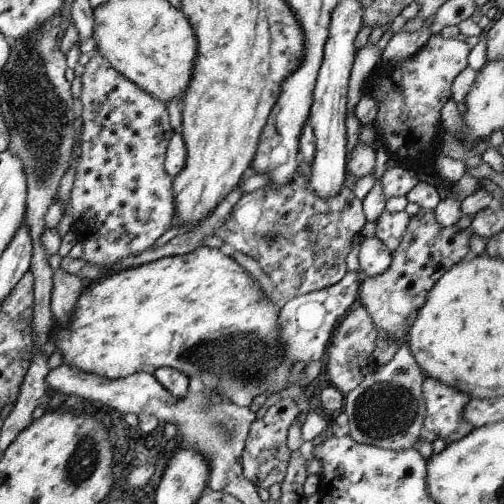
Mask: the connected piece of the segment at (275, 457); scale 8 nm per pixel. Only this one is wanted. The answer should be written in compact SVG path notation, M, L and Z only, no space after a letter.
M288 396L278 397L270 403L270 407L262 419L254 419L252 422L241 454L241 463L243 475L250 482L253 482L258 489L268 489L274 483L281 483L285 479L291 455L290 448L286 446L288 430L290 430L292 422L297 420L300 412L302 410L292 398Z

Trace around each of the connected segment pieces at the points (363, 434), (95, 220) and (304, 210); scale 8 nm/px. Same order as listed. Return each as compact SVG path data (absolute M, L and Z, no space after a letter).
M404 343L387 365L370 371L354 390L345 395L344 414L348 416L348 424L344 432L356 442L385 449L417 448L419 445L416 442L420 438L420 430L422 430L426 414L422 388L425 378L426 376L410 352L409 343Z
M98 52L90 55L89 61L85 64L84 74L81 77L82 92L81 101L83 106L82 121L84 130L82 133L82 146L79 165L77 167L77 174L73 183L71 192L71 204L73 208L74 221L71 230L76 234L78 242L83 243L84 260L89 263L106 267L114 266L122 257L137 255L139 252L146 250L153 246L154 242L168 232L174 226L175 215L177 208L175 207L175 192L173 191L173 180L165 169L165 154L169 140L174 136L174 131L170 125L168 110L161 100L154 98L149 92L142 90L133 82L130 82L125 76L122 76L114 67Z
M300 180L292 182L285 187L275 188L270 184L265 188L257 189L251 193L242 195L240 200L238 200L234 205L234 208L232 208L232 212L230 212L226 217L226 220L213 232L212 235L222 238L223 242L230 244L234 250L238 250L238 252L242 252L246 254L246 256L254 258L254 260L258 262L260 268L262 268L262 270L268 275L272 284L280 290L280 294L283 294L284 300L286 300L305 295L312 291L319 291L320 289L325 289L326 287L340 282L347 273L346 261L344 260L346 260L346 256L350 254L352 240L354 240L354 236L362 230L366 222L366 217L364 217L364 212L362 211L362 201L354 195L354 191L350 190L350 188L344 186L338 196L335 196L333 199L323 199L316 196L304 180Z

